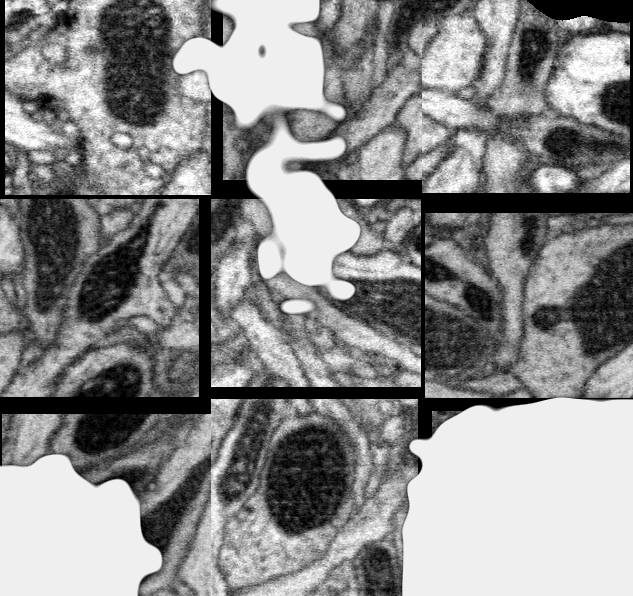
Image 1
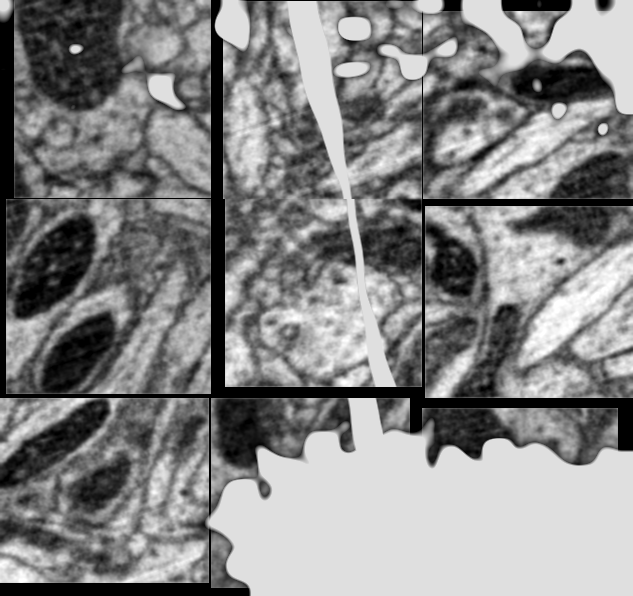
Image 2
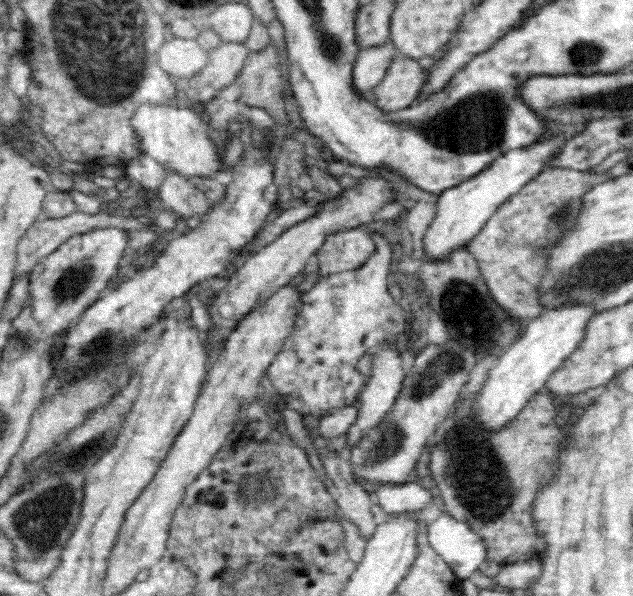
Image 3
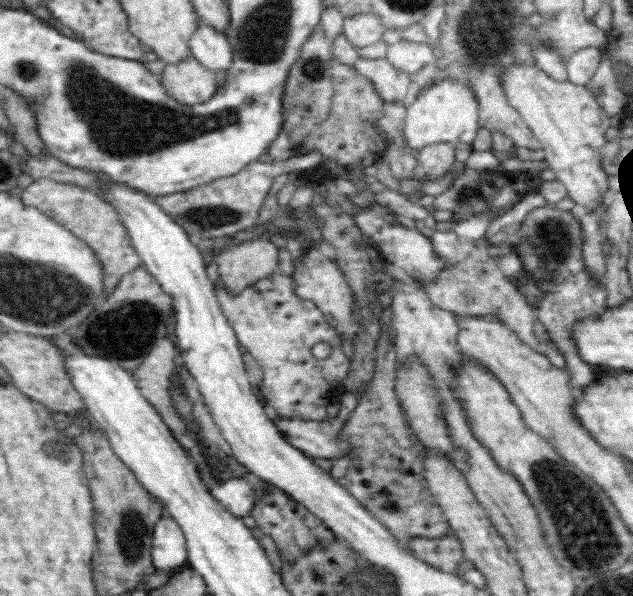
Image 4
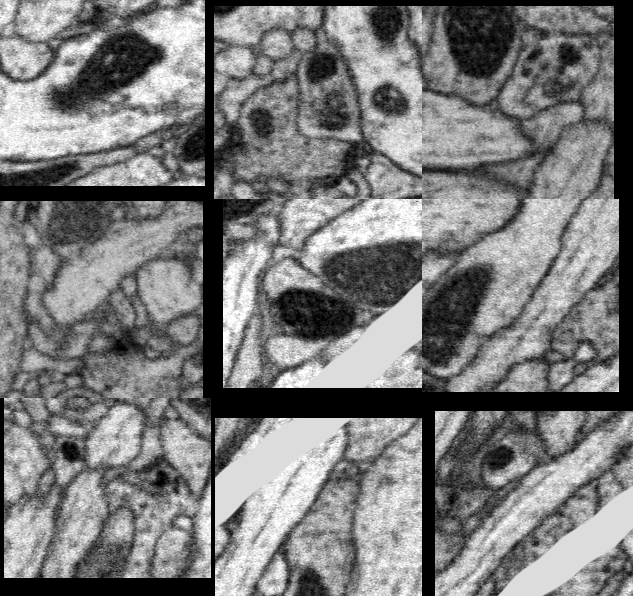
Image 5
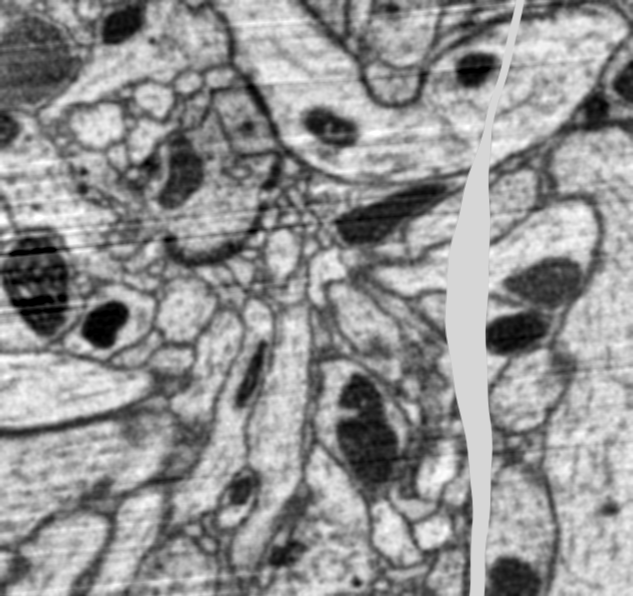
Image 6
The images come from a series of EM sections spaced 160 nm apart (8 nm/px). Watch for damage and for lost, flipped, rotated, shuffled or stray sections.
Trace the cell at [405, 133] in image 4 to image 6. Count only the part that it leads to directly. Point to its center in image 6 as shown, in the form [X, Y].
[97, 126]

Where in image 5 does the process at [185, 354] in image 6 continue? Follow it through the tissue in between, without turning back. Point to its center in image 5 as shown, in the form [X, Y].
[481, 296]

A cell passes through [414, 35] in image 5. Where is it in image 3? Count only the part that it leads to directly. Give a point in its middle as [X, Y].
[372, 65]

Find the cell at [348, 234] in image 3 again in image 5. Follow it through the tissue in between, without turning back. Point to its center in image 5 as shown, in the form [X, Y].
[191, 455]

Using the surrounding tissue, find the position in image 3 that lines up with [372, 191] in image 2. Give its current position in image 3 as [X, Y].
[374, 212]

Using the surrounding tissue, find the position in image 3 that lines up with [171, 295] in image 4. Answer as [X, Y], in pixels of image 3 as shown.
[434, 291]

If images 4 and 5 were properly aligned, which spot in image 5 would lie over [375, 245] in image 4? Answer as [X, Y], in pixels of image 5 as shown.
[53, 423]

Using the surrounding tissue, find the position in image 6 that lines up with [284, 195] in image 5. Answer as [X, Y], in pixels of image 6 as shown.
[225, 226]

